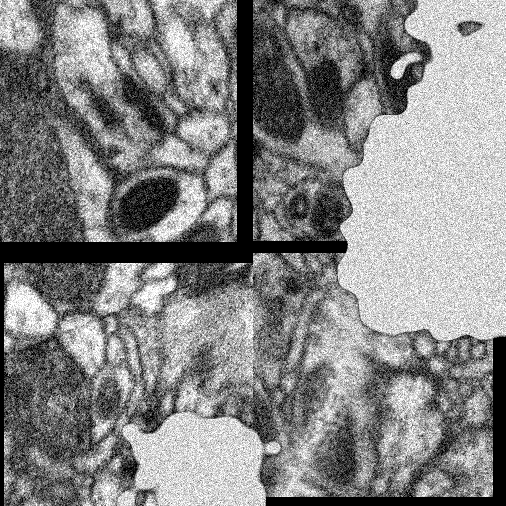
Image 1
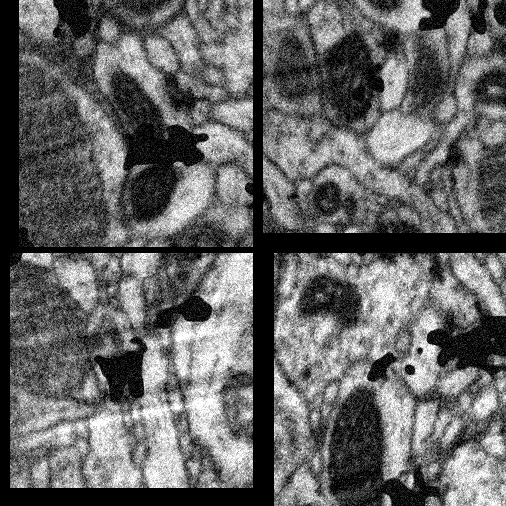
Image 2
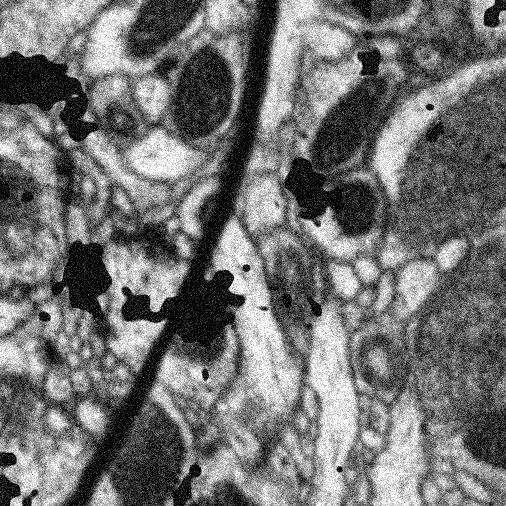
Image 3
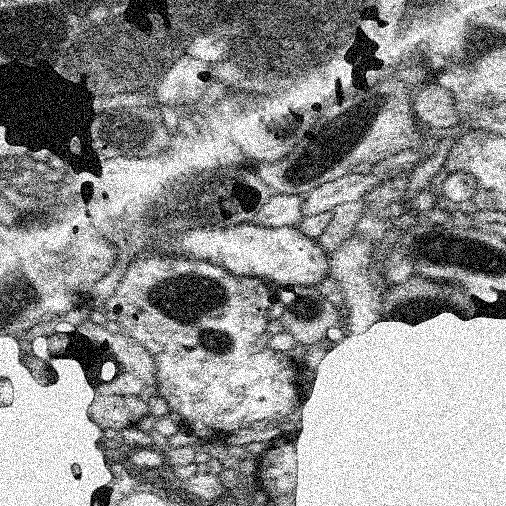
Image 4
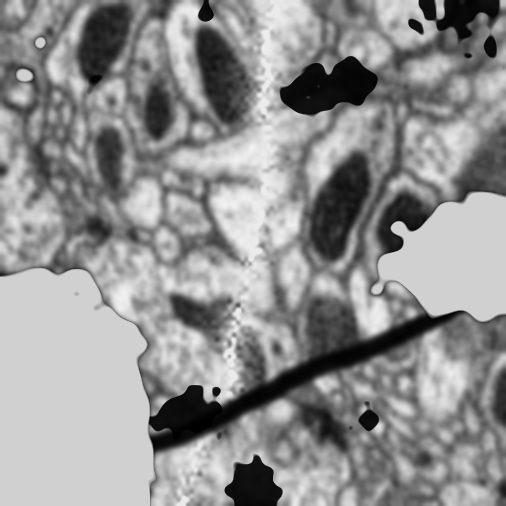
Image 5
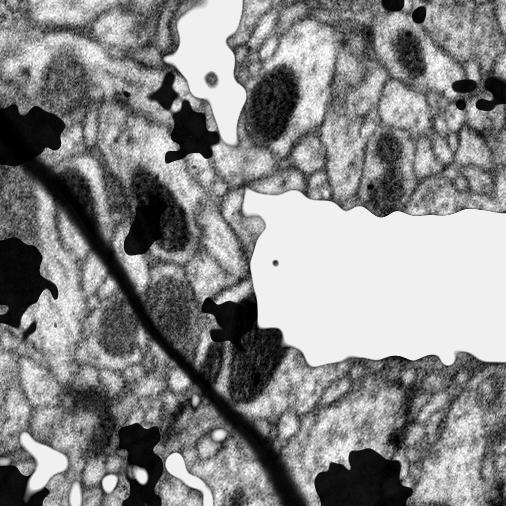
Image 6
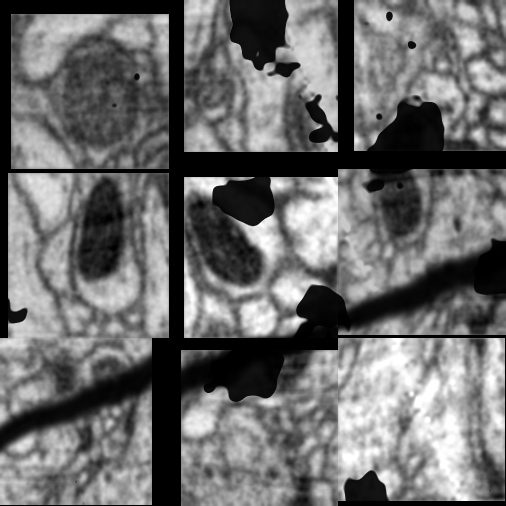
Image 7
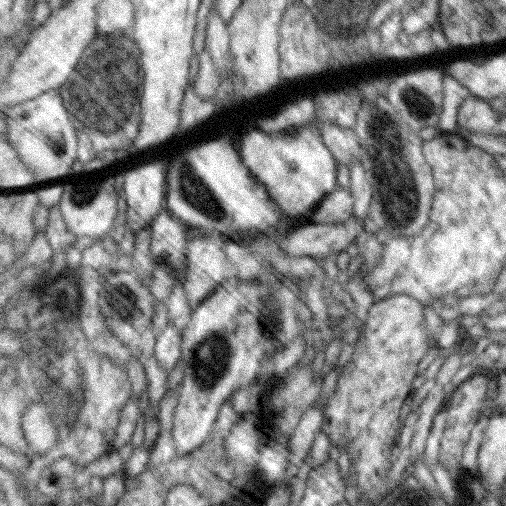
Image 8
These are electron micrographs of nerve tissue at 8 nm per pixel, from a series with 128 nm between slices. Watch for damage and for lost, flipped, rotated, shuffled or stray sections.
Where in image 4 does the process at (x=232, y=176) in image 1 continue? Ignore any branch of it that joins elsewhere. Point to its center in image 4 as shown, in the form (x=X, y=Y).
(x=280, y=212)

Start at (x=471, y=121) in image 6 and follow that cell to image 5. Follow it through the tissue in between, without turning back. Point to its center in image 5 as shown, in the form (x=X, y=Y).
(x=17, y=92)

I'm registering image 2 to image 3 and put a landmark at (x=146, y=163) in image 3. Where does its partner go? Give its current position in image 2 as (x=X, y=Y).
(x=391, y=151)

